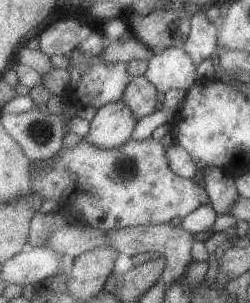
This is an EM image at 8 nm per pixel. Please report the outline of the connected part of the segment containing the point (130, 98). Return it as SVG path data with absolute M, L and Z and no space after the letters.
M142 75L131 78L122 99L139 120L157 112L157 93L157 88Z

